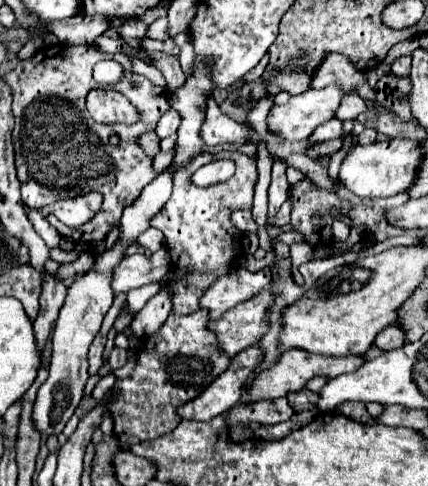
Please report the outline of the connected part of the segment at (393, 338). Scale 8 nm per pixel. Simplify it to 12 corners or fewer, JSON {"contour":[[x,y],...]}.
{"contour":[[399,323],[385,327],[375,345],[389,351],[405,345]]}

